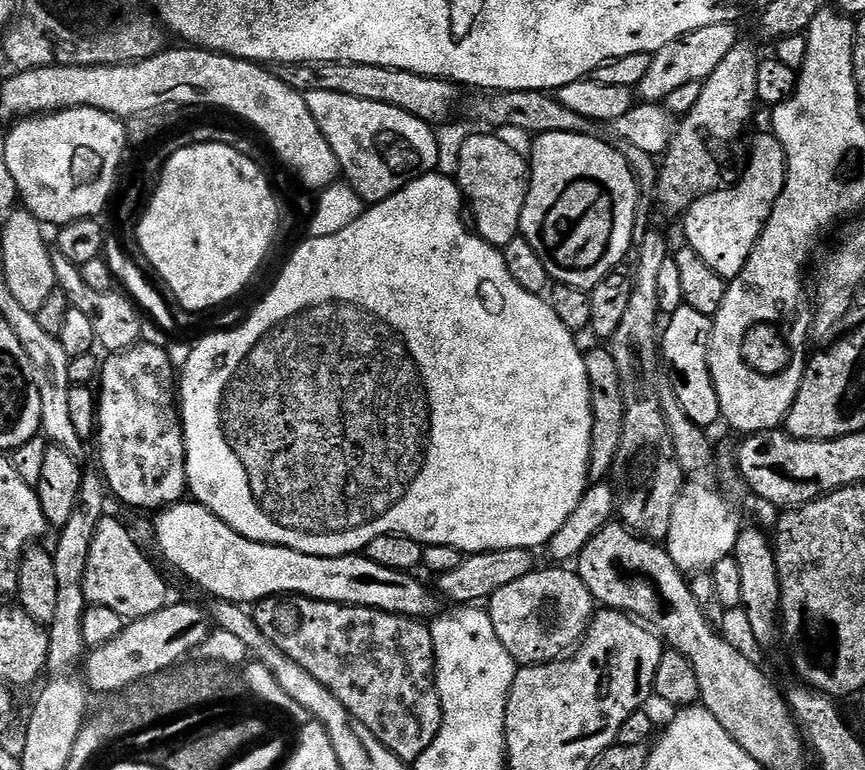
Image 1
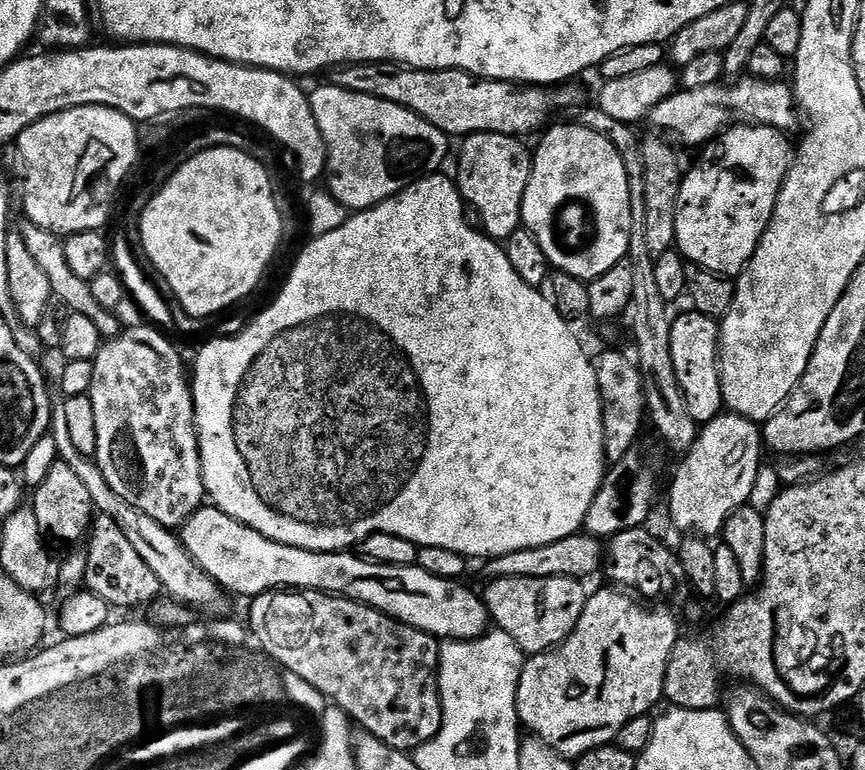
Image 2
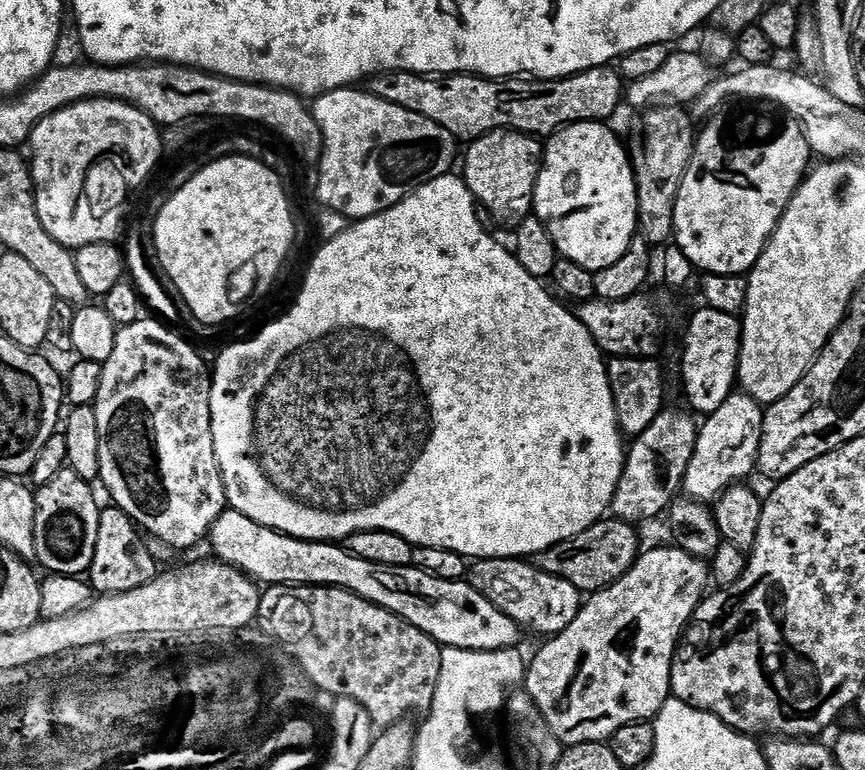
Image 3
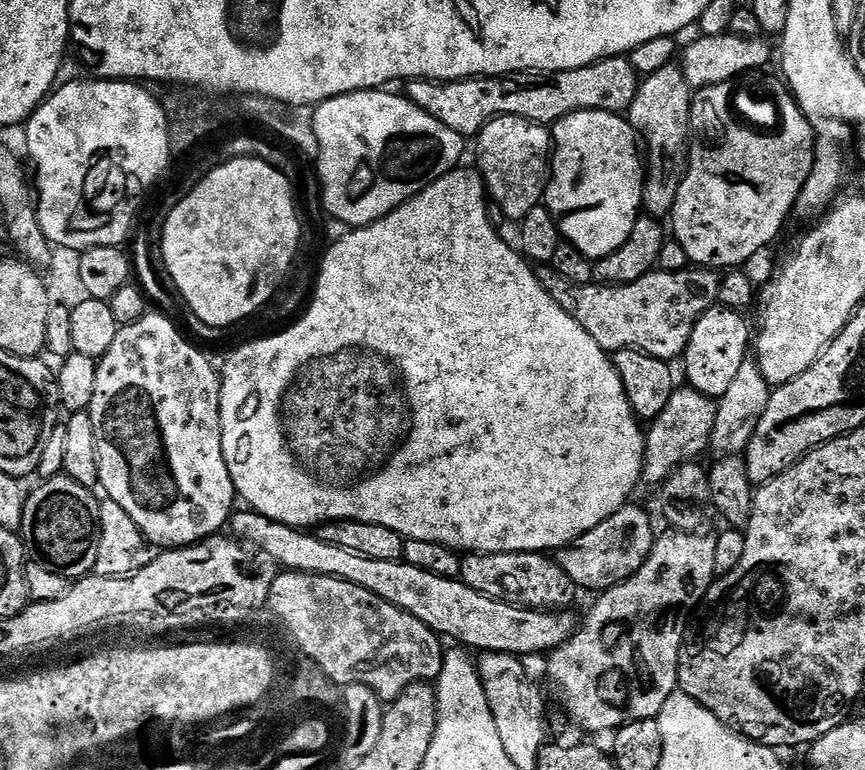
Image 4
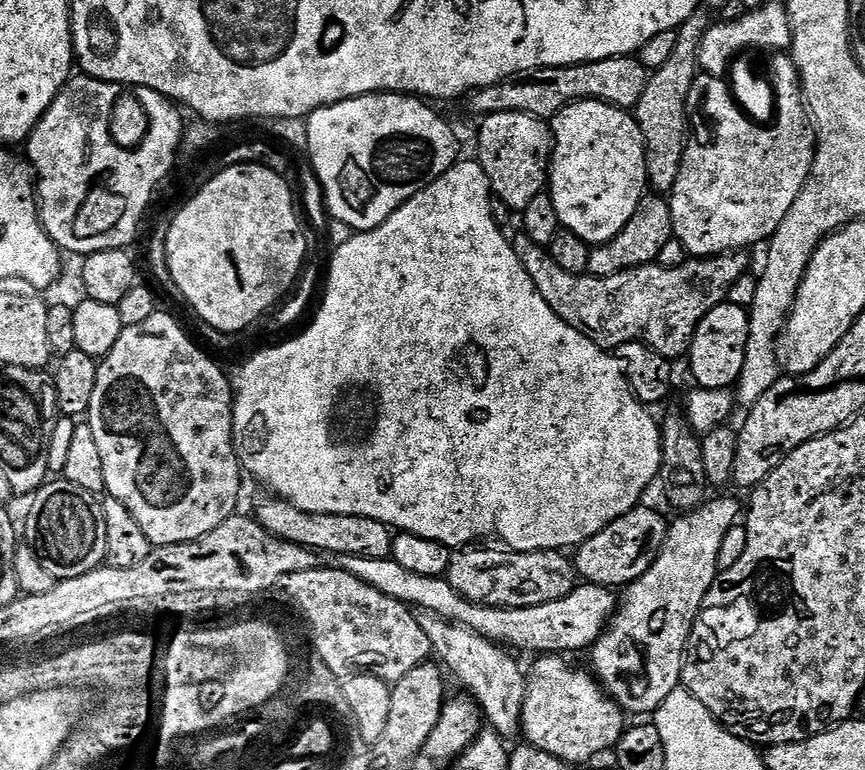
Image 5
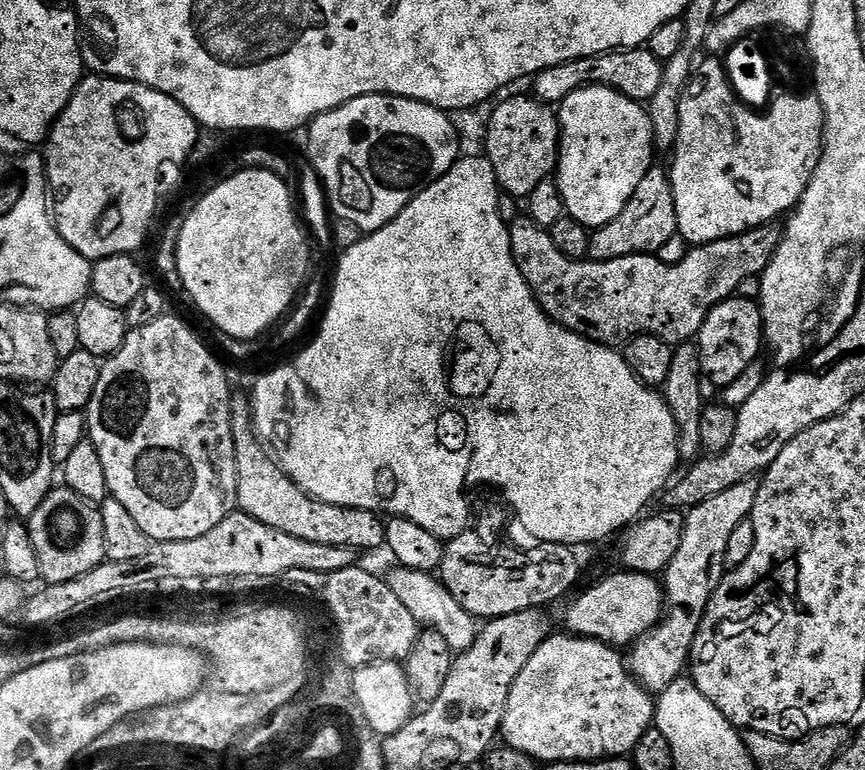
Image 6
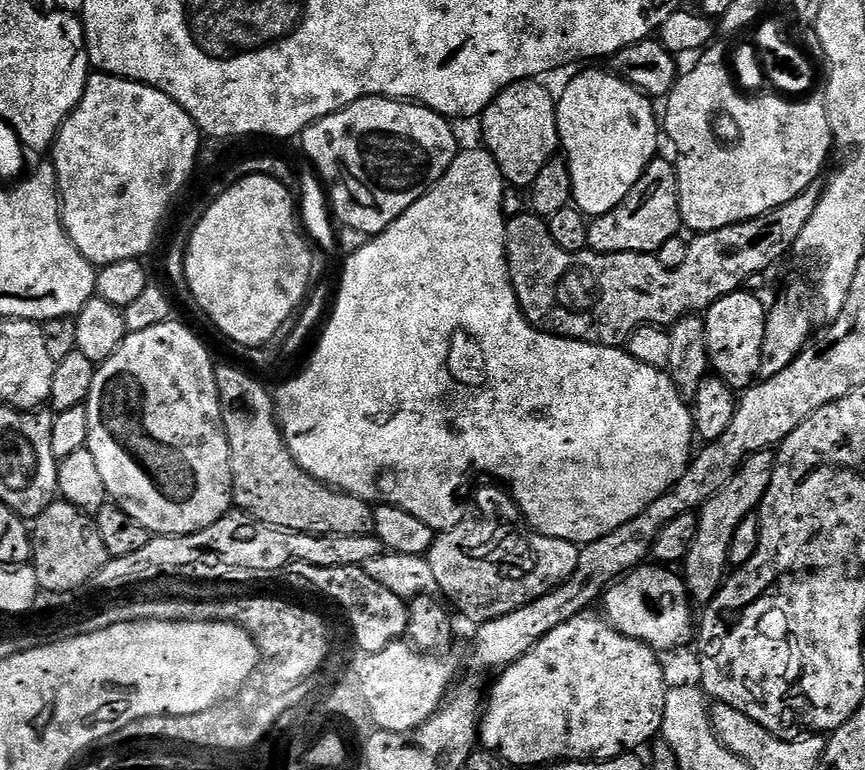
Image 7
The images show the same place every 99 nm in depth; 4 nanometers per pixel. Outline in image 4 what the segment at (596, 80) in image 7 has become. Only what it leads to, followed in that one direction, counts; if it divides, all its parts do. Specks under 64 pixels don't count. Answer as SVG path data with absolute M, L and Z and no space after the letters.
M575 112L557 120L550 131L553 150L550 179L544 189L543 203L556 219L561 237L582 250L589 260L595 262L614 254L626 242L626 238L630 238L644 207L646 168L642 163L642 148L635 130L623 115L615 112Z

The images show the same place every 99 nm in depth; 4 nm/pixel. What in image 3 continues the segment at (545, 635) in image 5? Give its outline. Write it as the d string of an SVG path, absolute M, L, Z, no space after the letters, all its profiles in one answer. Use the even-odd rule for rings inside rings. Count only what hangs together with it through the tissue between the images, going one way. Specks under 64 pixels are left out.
M226 510L214 522L210 541L215 559L239 568L264 586L311 584L326 588L345 588L418 626L444 648L462 650L502 650L521 642L521 625L514 622L494 602L487 600L467 579L443 580L409 566L382 566L352 556L336 542L299 540L246 518L246 514ZM268 584L268 585L267 585ZM276 584L276 585L272 585Z

